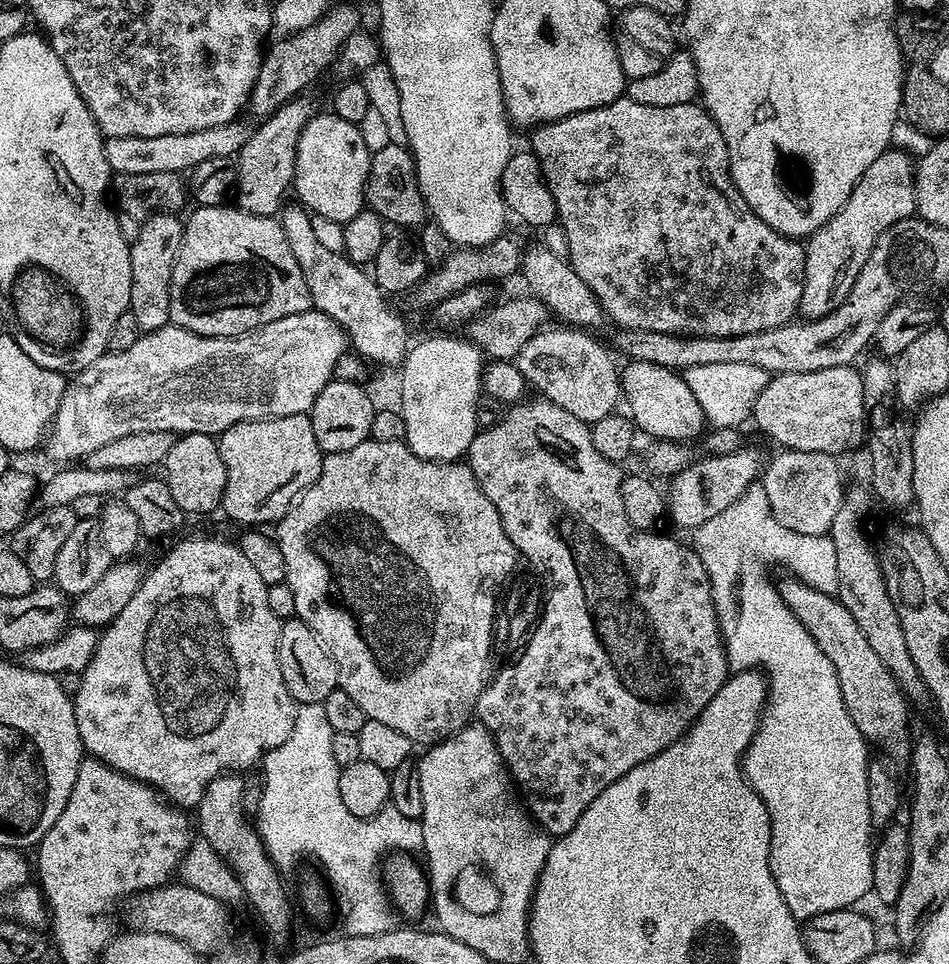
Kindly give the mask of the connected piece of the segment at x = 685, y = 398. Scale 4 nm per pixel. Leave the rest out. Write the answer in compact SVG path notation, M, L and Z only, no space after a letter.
M628 360L625 365L620 372L622 400L625 405L628 403L627 415L631 416L633 424L643 435L645 432L652 436L653 441L681 442L699 441L705 435L706 421L702 406L679 371L641 360Z

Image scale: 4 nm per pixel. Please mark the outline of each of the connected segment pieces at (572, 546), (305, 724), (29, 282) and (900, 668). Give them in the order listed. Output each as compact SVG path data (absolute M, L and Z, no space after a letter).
M525 398L518 404L511 405L500 416L496 424L481 427L476 437L470 442L466 463L474 474L478 486L494 502L494 510L502 518L502 526L514 542L517 553L525 556L529 565L535 560L544 560L548 568L552 568L552 600L548 600L548 616L544 616L544 624L540 624L540 632L536 632L536 640L532 640L532 648L528 648L528 656L516 664L516 668L508 668L508 672L497 671L488 681L488 687L478 698L475 719L485 724L498 746L523 803L531 817L553 838L566 835L574 830L574 822L582 818L586 806L606 790L618 778L622 778L634 766L654 758L666 746L678 742L688 727L706 710L710 698L722 690L727 682L730 669L728 667L728 650L724 647L724 638L720 635L720 623L716 617L716 607L712 597L710 578L706 574L706 566L702 566L702 558L695 547L679 544L672 536L659 536L659 531L635 528L626 518L626 509L622 507L622 482L624 476L620 472L621 465L615 460L602 458L594 448L592 429L583 424L570 410L562 410L554 402L543 398Z
M302 704L297 707L294 730L290 730L290 738L286 738L282 746L267 752L263 758L264 776L262 775L260 811L255 813L254 820L258 825L262 842L278 869L294 867L303 856L313 856L324 867L323 875L330 885L338 912L340 908L340 920L344 923L343 931L347 935L369 936L390 932L397 927L398 913L387 888L384 887L382 861L389 854L419 853L424 847L422 826L419 820L406 818L406 814L398 814L398 810L390 806L385 806L372 819L352 814L339 794L341 767L334 760L332 736L332 727L326 718L323 704Z
M30 266L21 271L11 286L10 295L14 314L25 335L57 350L71 347L79 339L83 331L83 308L71 291L44 269Z
M856 484L845 491L838 511L834 514L831 537L834 542L834 558L838 558L838 578L835 595L850 610L854 622L866 634L866 642L870 642L874 654L882 658L882 666L890 670L898 686L911 701L925 699L928 687L918 674L918 666L914 666L914 658L910 658L910 650L906 650L906 634L902 634L902 622L898 618L898 610L886 588L884 575L880 569L880 553L877 545L872 545L868 532L864 529L864 519L874 505L874 496L867 487Z

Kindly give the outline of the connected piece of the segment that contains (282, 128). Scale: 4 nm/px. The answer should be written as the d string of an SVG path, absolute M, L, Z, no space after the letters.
M301 94L288 100L281 106L273 110L271 116L265 116L253 127L250 138L246 146L242 146L234 157L236 180L234 185L235 207L241 208L246 214L258 214L259 216L276 216L285 207L286 199L284 195L289 195L294 178L294 166L296 165L296 151L298 150L298 138L310 122L310 118L316 115L317 105L312 105L312 100L308 94Z

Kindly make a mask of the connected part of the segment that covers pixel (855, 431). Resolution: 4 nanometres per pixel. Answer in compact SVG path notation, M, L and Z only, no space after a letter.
M834 366L830 370L814 370L806 374L775 373L752 404L751 423L756 423L774 443L784 450L806 450L836 456L856 447L866 436L864 383L860 372L852 366Z

